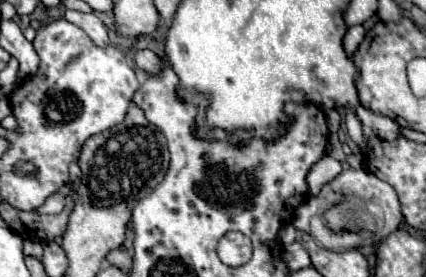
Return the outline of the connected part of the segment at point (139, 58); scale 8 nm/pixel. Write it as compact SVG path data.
M150 49L134 51L134 65L136 65L140 71L148 73L148 75L158 75L158 73L164 69L162 59L160 59L154 51L150 51Z

